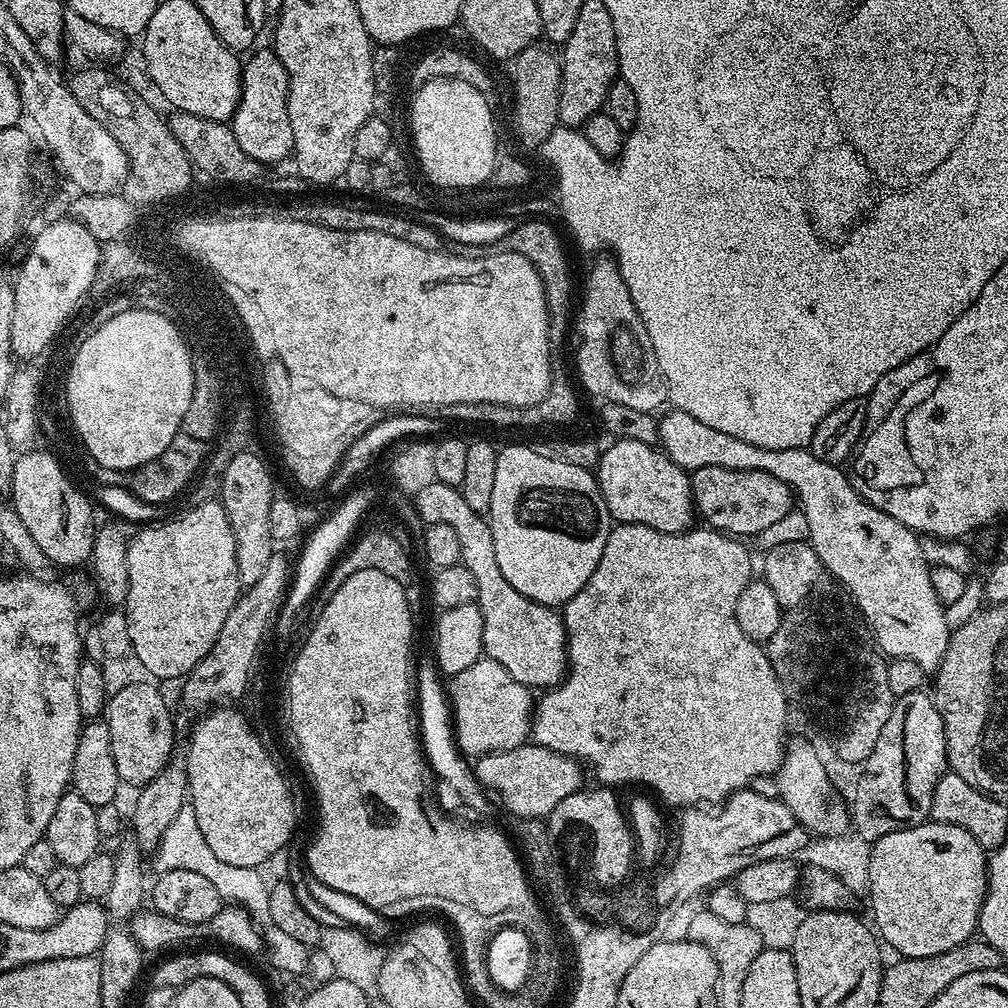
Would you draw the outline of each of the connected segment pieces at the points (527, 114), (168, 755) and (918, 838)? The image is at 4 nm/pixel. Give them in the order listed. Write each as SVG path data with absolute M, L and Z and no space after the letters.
M547 42L526 46L511 61L512 96L516 99L516 136L524 148L543 149L546 138L560 124L560 87L562 86L561 53Z
M145 682L111 693L102 713L110 726L110 750L114 750L114 766L118 766L118 774L125 785L149 784L174 756L172 747L178 735L174 727L174 712L168 709L163 694L155 686L155 683Z
M925 822L903 828L895 828L890 834L871 841L870 845L870 870L866 896L872 899L872 916L876 919L876 924L874 923L875 931L878 933L879 939L887 947L889 944L894 951L900 952L896 954L904 958L930 958L934 954L942 954L946 950L954 950L954 946L959 944L968 944L971 941L971 936L975 937L977 935L982 902L988 889L988 860L986 859L985 849L980 847L980 843L968 831L962 826L954 826L953 824Z

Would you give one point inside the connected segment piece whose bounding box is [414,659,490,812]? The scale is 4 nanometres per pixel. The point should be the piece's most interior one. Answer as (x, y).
(459, 790)

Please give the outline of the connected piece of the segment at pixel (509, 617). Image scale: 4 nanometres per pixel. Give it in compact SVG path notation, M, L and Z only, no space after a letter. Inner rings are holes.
M435 482L423 487L414 496L417 514L422 521L428 524L445 524L458 534L458 546L462 546L460 563L465 564L472 571L472 579L478 582L478 594L474 597L475 603L482 610L482 642L484 643L484 656L489 660L498 662L518 682L528 685L529 689L547 690L555 688L564 679L568 671L568 638L564 635L564 618L555 607L539 604L530 597L518 594L510 582L498 570L498 558L494 554L494 534L492 525L481 513L470 510L466 498L462 498L459 488L452 488L448 484Z

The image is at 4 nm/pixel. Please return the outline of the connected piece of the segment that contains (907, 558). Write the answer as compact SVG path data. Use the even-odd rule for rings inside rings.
M665 411L665 416L661 415L658 420L659 447L665 456L689 473L697 472L702 466L722 466L728 470L762 470L783 480L784 485L792 489L798 508L804 511L804 524L808 527L807 542L817 552L833 581L854 593L861 617L874 625L877 649L888 658L910 658L910 662L918 662L926 674L935 673L946 654L950 627L945 616L945 605L941 604L938 594L934 594L934 586L930 583L930 563L924 557L923 546L916 541L919 540L917 533L898 522L898 518L890 518L890 514L863 500L854 490L849 473L839 464L822 462L822 458L813 454L811 447L766 450L762 446L742 442L742 438L734 438L734 434L722 434L722 430L714 430L714 426L698 422L694 414L671 411Z

